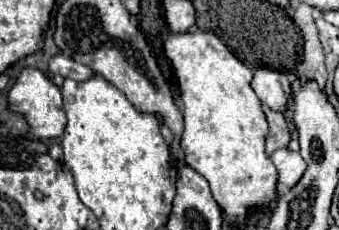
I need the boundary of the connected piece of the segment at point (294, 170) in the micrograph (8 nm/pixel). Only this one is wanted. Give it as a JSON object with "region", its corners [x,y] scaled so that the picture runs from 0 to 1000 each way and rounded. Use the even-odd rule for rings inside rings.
{"region":[[[850,643],[814,652],[802,670],[802,704],[820,739],[820,800],[832,817],[861,817],[885,783],[885,765],[897,757],[897,730],[903,730],[897,687],[879,661],[850,652]]]}

